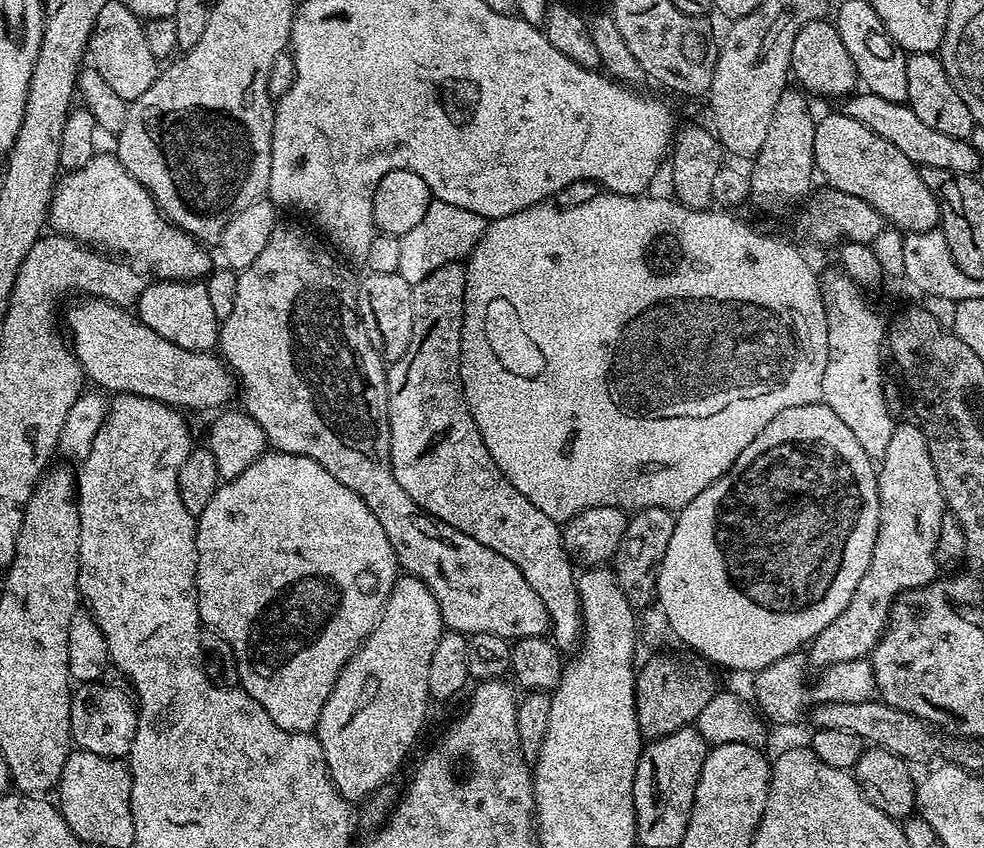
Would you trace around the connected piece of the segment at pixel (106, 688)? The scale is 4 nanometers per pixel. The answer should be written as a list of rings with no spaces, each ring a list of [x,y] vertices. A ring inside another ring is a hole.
[[[84,684],[72,693],[70,726],[72,743],[79,751],[103,756],[127,757],[136,737],[137,705],[133,697],[108,684]]]

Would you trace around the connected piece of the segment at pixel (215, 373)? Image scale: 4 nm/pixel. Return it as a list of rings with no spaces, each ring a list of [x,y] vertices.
[[[84,298],[81,301],[68,312],[68,328],[72,331],[70,347],[91,383],[93,380],[101,384],[96,385],[101,389],[109,388],[112,394],[145,396],[177,410],[220,410],[232,395],[237,395],[237,377],[215,351],[195,352],[174,346],[162,334],[154,334],[135,311],[120,308],[108,300]]]

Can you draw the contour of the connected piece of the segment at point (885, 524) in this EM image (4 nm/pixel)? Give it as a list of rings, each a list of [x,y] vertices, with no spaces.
[[[897,423],[886,445],[886,454],[878,461],[878,534],[874,554],[862,582],[846,602],[846,608],[818,634],[806,656],[816,670],[838,662],[871,657],[874,646],[888,626],[888,616],[896,597],[911,588],[924,588],[936,579],[936,543],[946,517],[946,505],[934,462],[926,446],[924,430],[919,423]]]

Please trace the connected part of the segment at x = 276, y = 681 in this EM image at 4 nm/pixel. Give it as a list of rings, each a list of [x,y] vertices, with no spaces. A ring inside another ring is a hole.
[[[265,451],[253,464],[246,466],[238,478],[221,483],[196,522],[196,597],[201,625],[216,631],[227,643],[232,640],[228,647],[234,661],[235,675],[244,672],[244,677],[238,680],[239,687],[250,694],[250,698],[254,698],[254,702],[258,702],[258,706],[262,706],[262,710],[266,710],[270,718],[282,726],[282,730],[312,732],[315,729],[340,671],[379,622],[380,613],[397,577],[396,552],[390,546],[390,538],[386,538],[386,530],[382,530],[382,522],[374,518],[370,506],[366,506],[366,502],[362,502],[362,498],[358,498],[350,486],[342,486],[334,474],[318,466],[316,460],[298,454]]]

